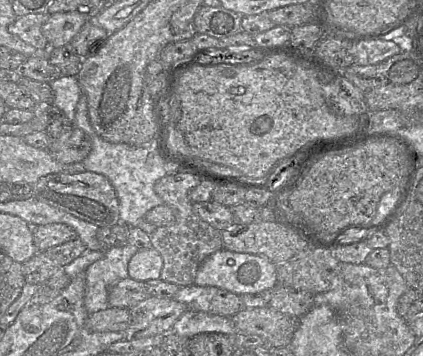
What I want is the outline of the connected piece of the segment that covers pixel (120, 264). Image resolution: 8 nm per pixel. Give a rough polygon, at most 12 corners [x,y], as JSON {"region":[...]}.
{"region":[[125,244],[103,250],[85,271],[89,314],[110,307],[109,291],[129,277],[138,249]]}

